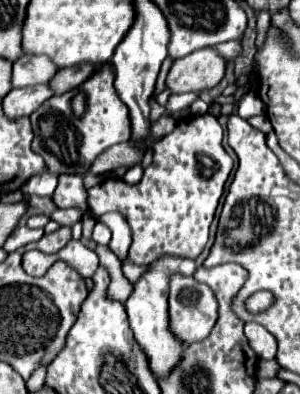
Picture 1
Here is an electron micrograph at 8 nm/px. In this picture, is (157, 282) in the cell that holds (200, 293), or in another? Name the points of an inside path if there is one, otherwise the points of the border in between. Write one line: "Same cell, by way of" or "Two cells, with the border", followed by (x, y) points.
Two cells, with the border (184, 346), (169, 329), (168, 300), (170, 278), (175, 273), (193, 276)

